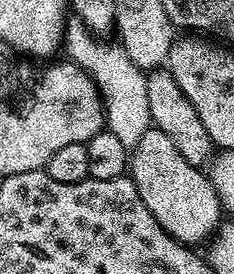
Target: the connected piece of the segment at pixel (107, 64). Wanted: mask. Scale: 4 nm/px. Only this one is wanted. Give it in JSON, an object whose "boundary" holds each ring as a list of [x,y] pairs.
{"boundary":[[[87,28],[79,30],[68,29],[65,34],[66,57],[79,66],[92,81],[103,102],[105,126],[113,132],[113,136],[121,139],[121,144],[134,148],[137,140],[145,136],[145,132],[152,129],[149,116],[149,99],[145,93],[147,74],[131,63],[131,58],[122,45],[103,42],[102,37],[96,36]]]}

